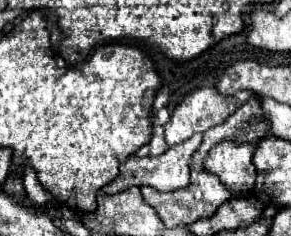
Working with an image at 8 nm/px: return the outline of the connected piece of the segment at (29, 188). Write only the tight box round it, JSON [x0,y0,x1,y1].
[24,168,50,206]

